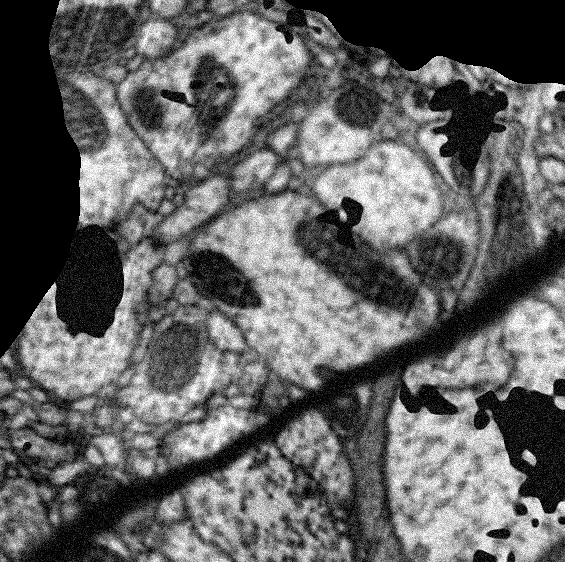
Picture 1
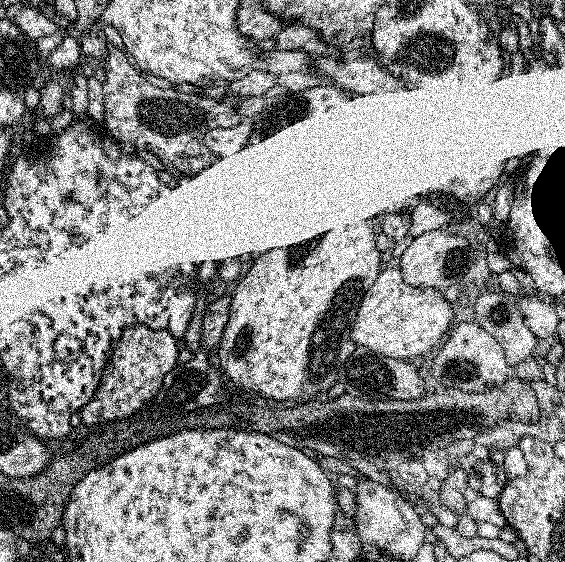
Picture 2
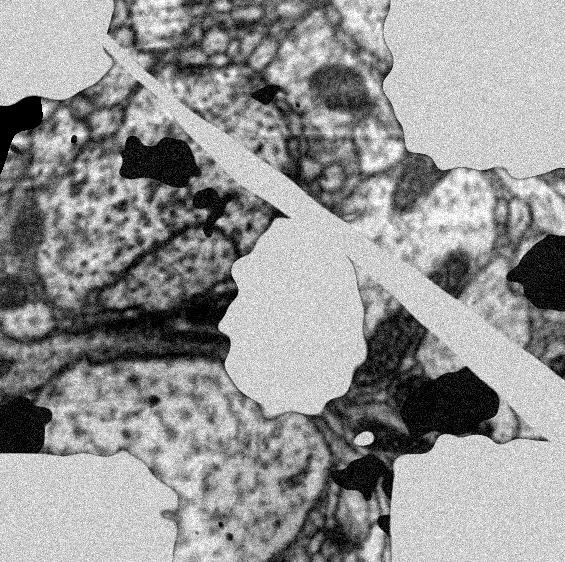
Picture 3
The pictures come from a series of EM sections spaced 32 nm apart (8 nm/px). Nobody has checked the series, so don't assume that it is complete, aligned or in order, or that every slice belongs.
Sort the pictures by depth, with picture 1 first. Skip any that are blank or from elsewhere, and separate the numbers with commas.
1, 2, 3

